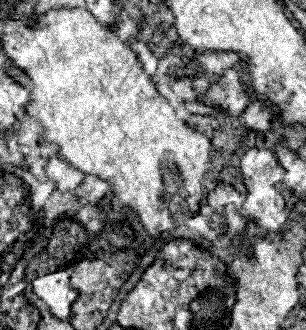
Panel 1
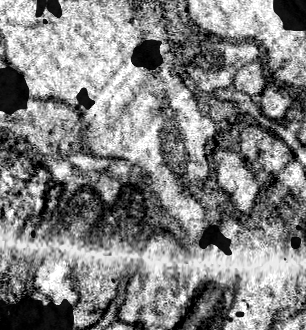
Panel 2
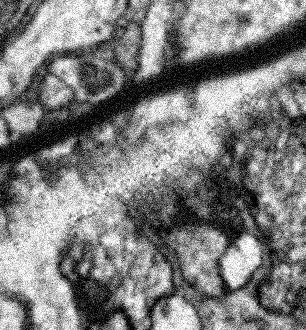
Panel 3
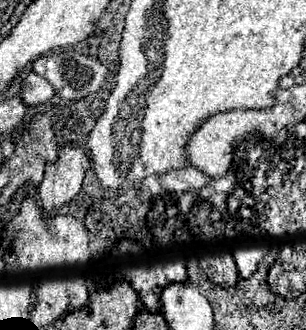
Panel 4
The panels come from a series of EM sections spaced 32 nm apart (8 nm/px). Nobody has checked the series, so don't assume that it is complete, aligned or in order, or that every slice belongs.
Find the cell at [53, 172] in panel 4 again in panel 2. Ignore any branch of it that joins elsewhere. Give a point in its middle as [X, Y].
[234, 177]

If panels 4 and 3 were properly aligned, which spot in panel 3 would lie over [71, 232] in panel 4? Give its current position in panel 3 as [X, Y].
[69, 178]

